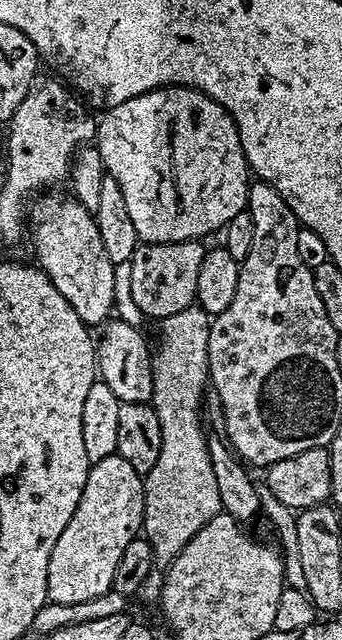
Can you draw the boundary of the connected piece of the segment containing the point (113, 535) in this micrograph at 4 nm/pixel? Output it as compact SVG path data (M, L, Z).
M117 454L91 464L84 482L84 494L76 506L76 514L64 526L64 534L56 538L48 558L46 594L51 604L79 604L88 598L100 598L114 586L116 565L128 542L142 532L146 505L146 485L143 473L132 470Z

